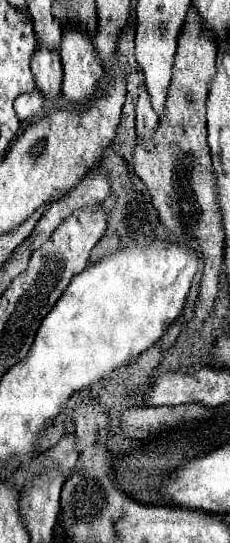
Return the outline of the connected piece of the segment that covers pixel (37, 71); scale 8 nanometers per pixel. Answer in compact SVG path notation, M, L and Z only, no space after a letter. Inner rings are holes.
M37 45L35 55L31 59L31 71L35 75L35 83L41 95L47 101L53 101L61 93L61 83L63 83L63 67L59 53L43 45Z

